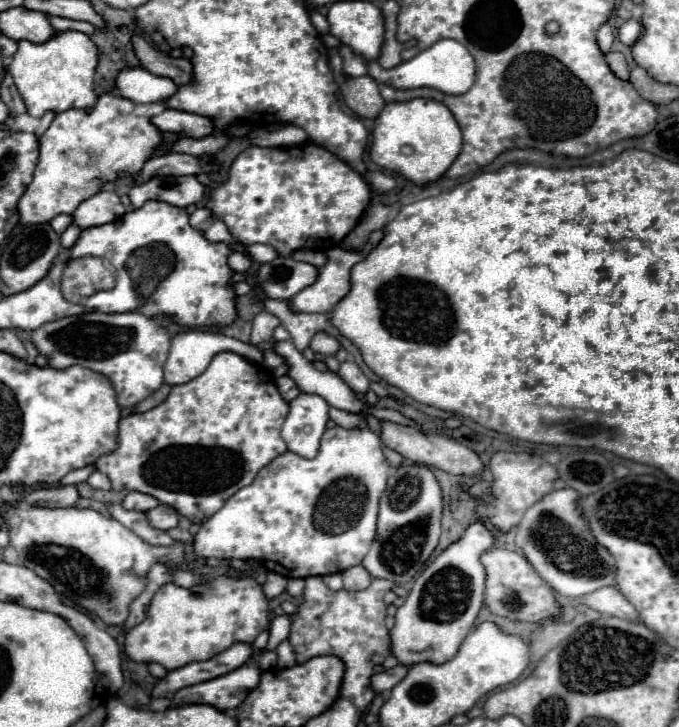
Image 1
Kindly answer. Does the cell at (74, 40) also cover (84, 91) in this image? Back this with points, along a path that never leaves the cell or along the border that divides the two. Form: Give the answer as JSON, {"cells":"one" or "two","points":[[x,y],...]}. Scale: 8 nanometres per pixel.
{"cells":"one","points":[[69,82]]}

